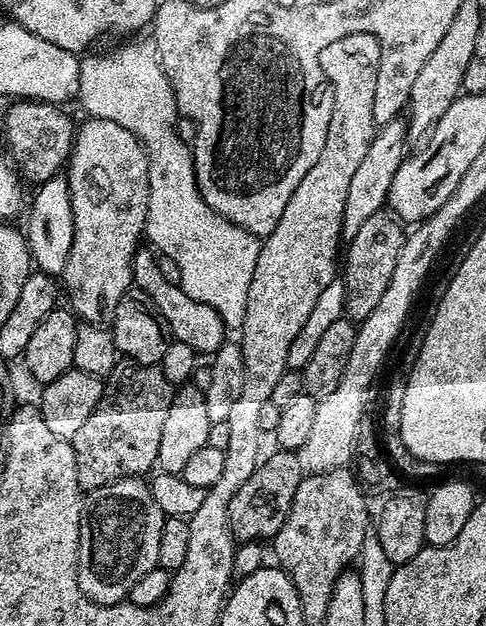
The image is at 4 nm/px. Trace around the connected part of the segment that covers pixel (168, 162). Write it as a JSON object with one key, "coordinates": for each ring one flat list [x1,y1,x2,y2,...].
{"coordinates":[[130,46,119,54,94,54,78,63,80,84,76,95,91,118,112,120,128,128,146,147,150,159,150,195,145,237,158,254,167,254,180,268,178,285,192,300,214,308,227,328,241,327,248,304,248,284,256,272,260,238,220,216,202,198,194,181,191,147,174,139,178,98,162,62,146,46]]}

